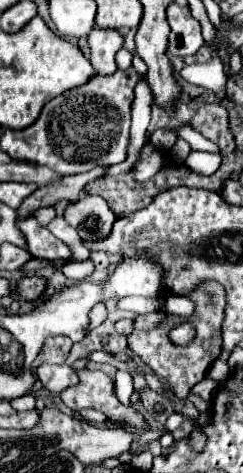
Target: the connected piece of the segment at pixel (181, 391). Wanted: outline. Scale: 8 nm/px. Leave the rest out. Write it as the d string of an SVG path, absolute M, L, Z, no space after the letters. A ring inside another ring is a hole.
M201 281L193 291L189 291L186 297L195 303L193 317L185 319L185 321L193 323L195 329L197 329L197 337L191 345L175 347L175 345L167 343L167 331L173 325L183 321L179 315L173 315L173 313L166 313L166 319L163 319L163 323L159 323L155 329L149 329L149 331L134 330L127 337L128 347L131 351L135 355L139 355L141 361L145 365L149 365L151 371L159 379L167 379L165 381L167 387L171 389L171 393L179 401L187 399L191 387L197 385L201 379L205 379L209 365L221 355L221 325L223 325L223 319L225 319L225 289L217 281Z

